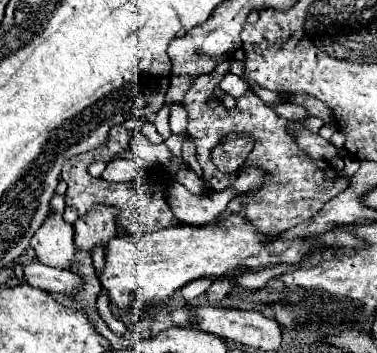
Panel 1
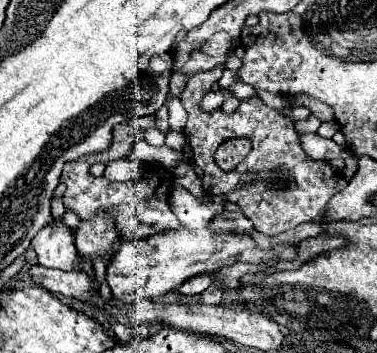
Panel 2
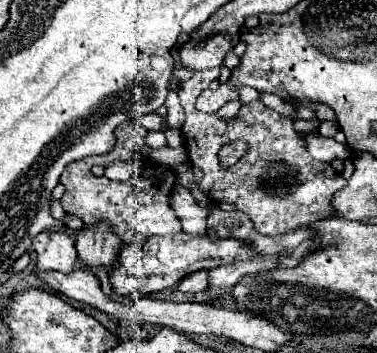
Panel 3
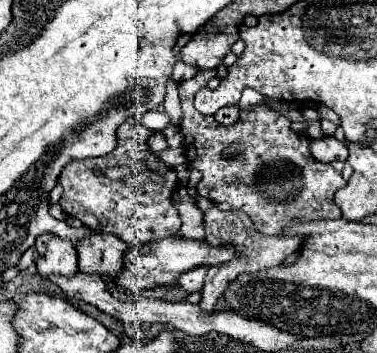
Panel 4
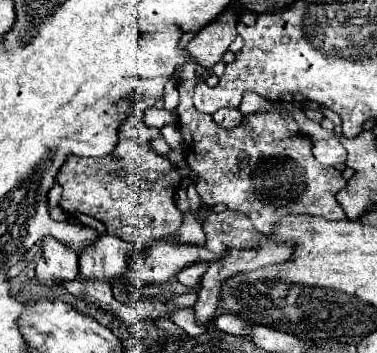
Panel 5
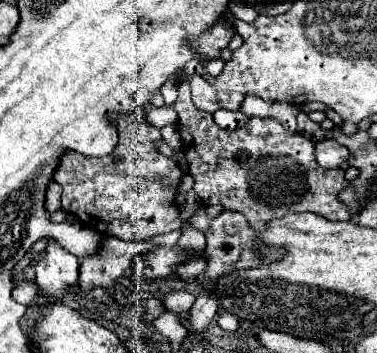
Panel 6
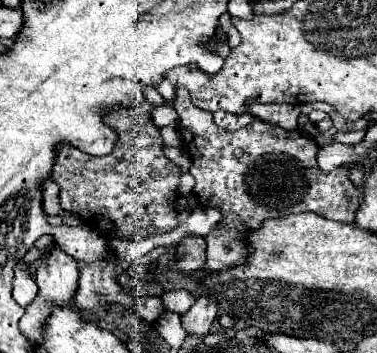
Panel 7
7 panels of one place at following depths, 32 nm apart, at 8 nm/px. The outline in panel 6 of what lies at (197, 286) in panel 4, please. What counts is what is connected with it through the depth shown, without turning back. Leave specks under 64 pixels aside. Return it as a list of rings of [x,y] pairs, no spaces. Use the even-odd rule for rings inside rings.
[[[194,256],[194,260],[184,262],[182,266],[178,266],[176,274],[184,282],[194,282],[198,278],[198,274],[202,274],[204,270],[206,270],[206,260],[202,256]]]

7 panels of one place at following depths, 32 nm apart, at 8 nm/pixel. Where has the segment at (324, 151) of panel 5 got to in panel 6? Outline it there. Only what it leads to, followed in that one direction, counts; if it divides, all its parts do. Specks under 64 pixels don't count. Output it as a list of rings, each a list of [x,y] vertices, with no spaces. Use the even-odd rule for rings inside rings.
[[[334,138],[330,140],[322,140],[322,142],[316,142],[316,162],[322,166],[322,168],[338,168],[340,164],[344,164],[350,156],[348,148],[344,148],[342,144],[338,144]]]

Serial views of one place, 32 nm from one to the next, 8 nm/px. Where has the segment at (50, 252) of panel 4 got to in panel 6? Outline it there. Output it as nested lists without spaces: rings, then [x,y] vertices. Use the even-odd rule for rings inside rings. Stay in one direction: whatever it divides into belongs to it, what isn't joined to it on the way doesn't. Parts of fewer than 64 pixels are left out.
[[[48,240],[42,258],[36,264],[36,284],[42,292],[64,296],[78,282],[78,258],[64,250],[56,240]]]

